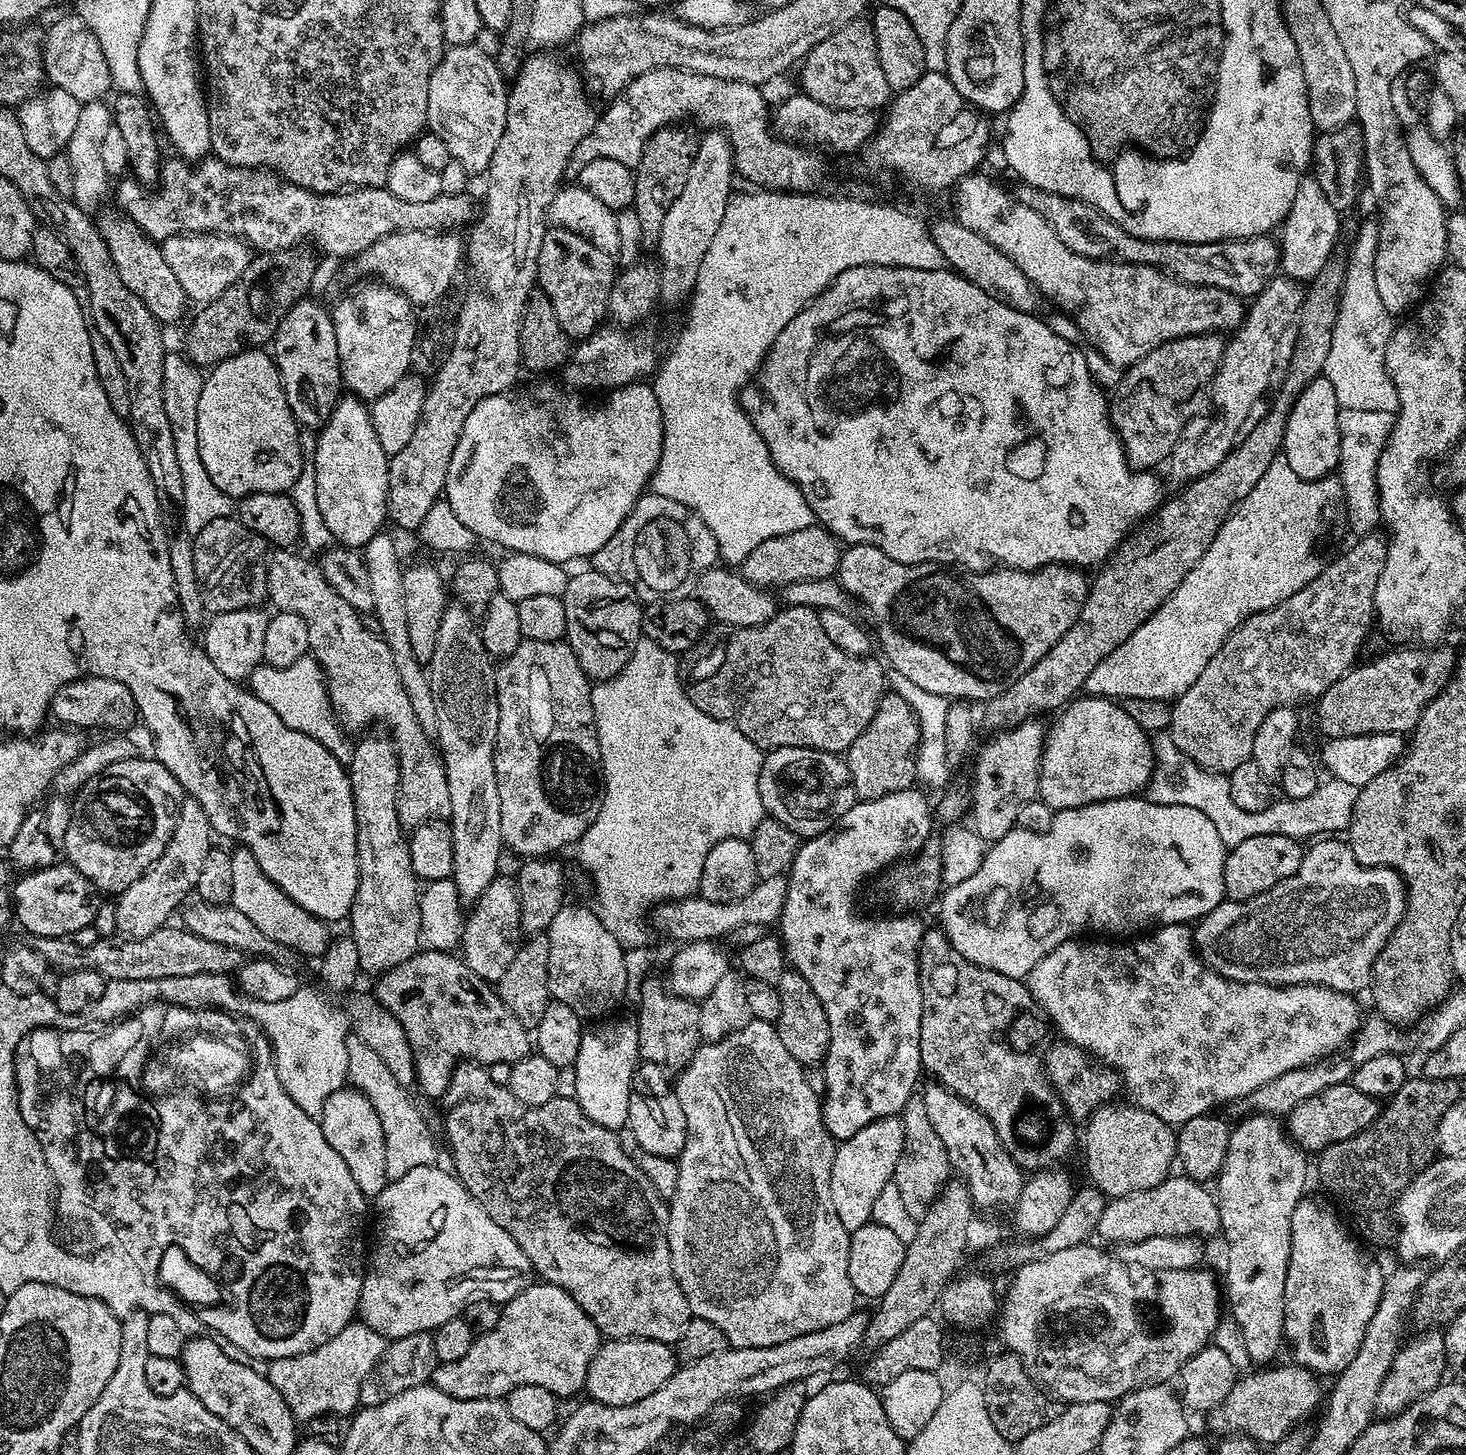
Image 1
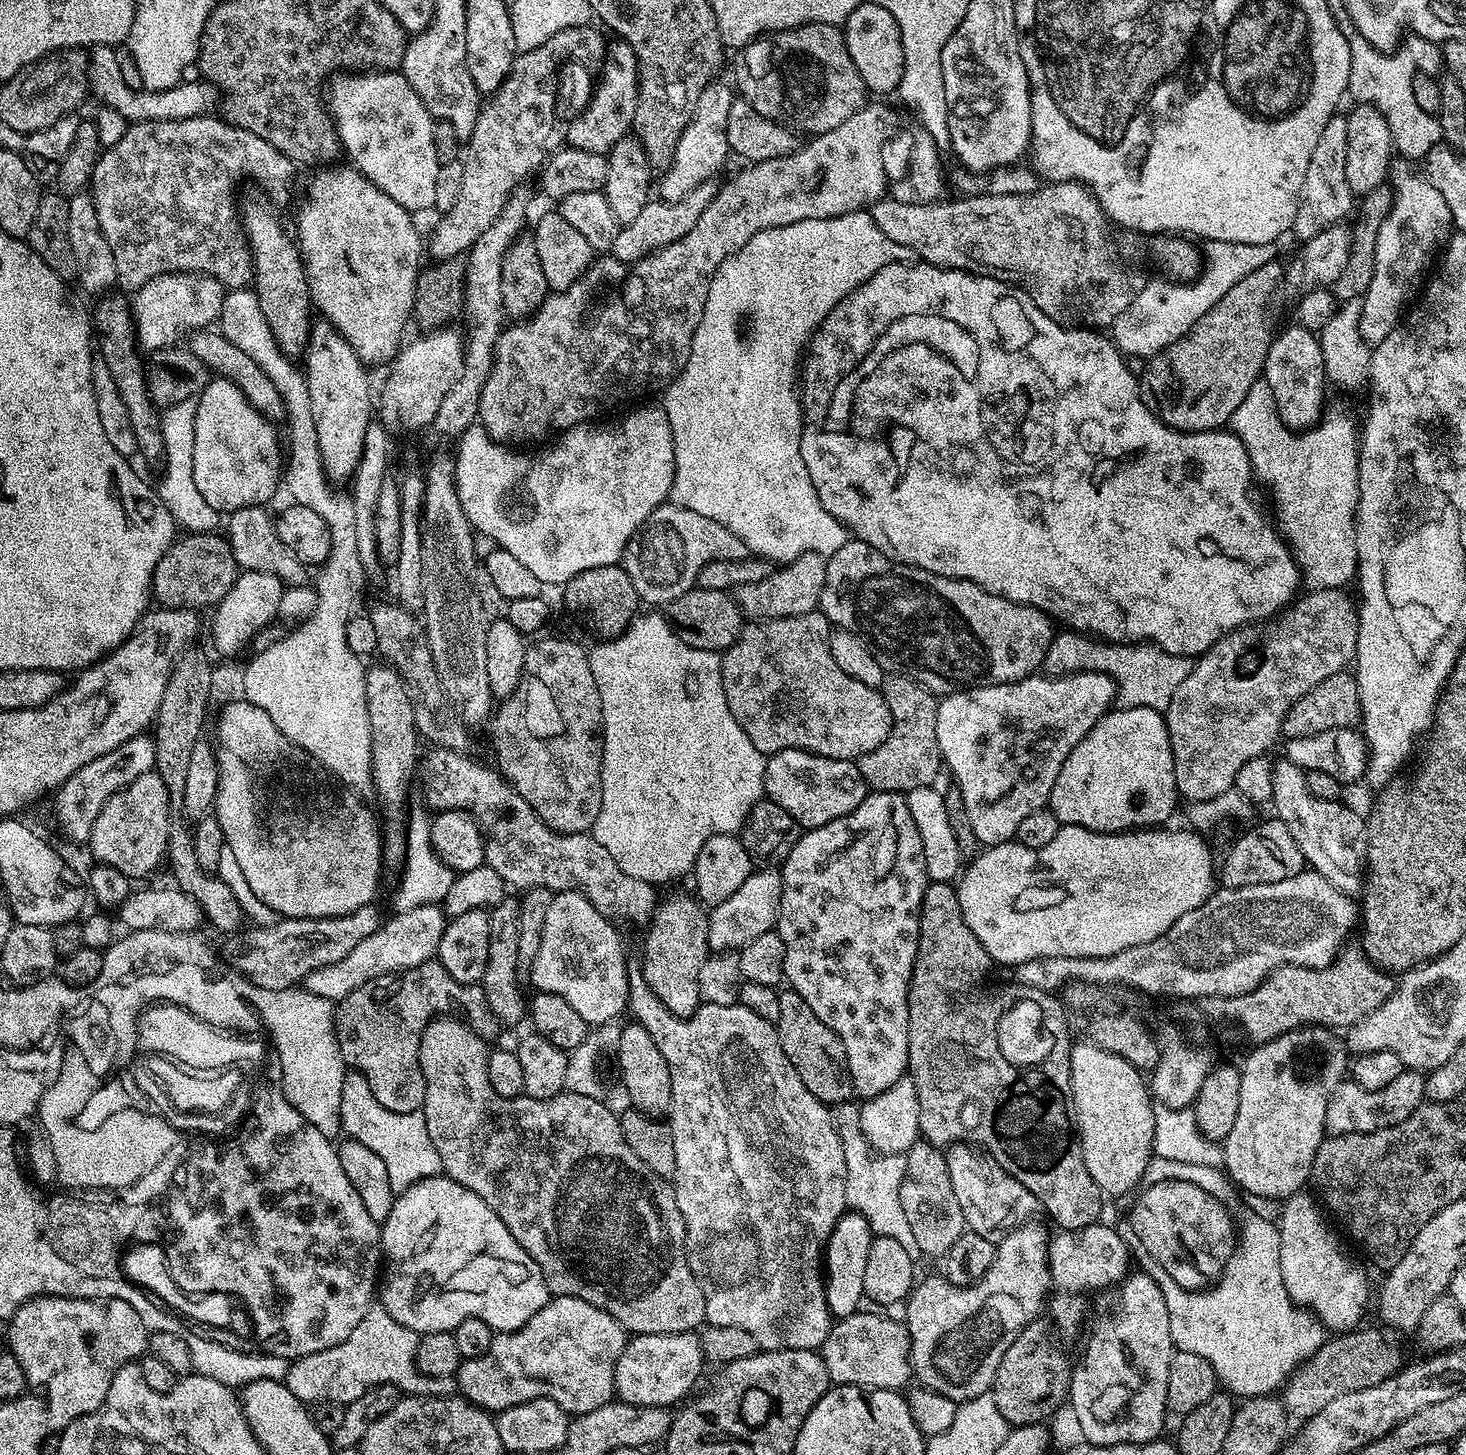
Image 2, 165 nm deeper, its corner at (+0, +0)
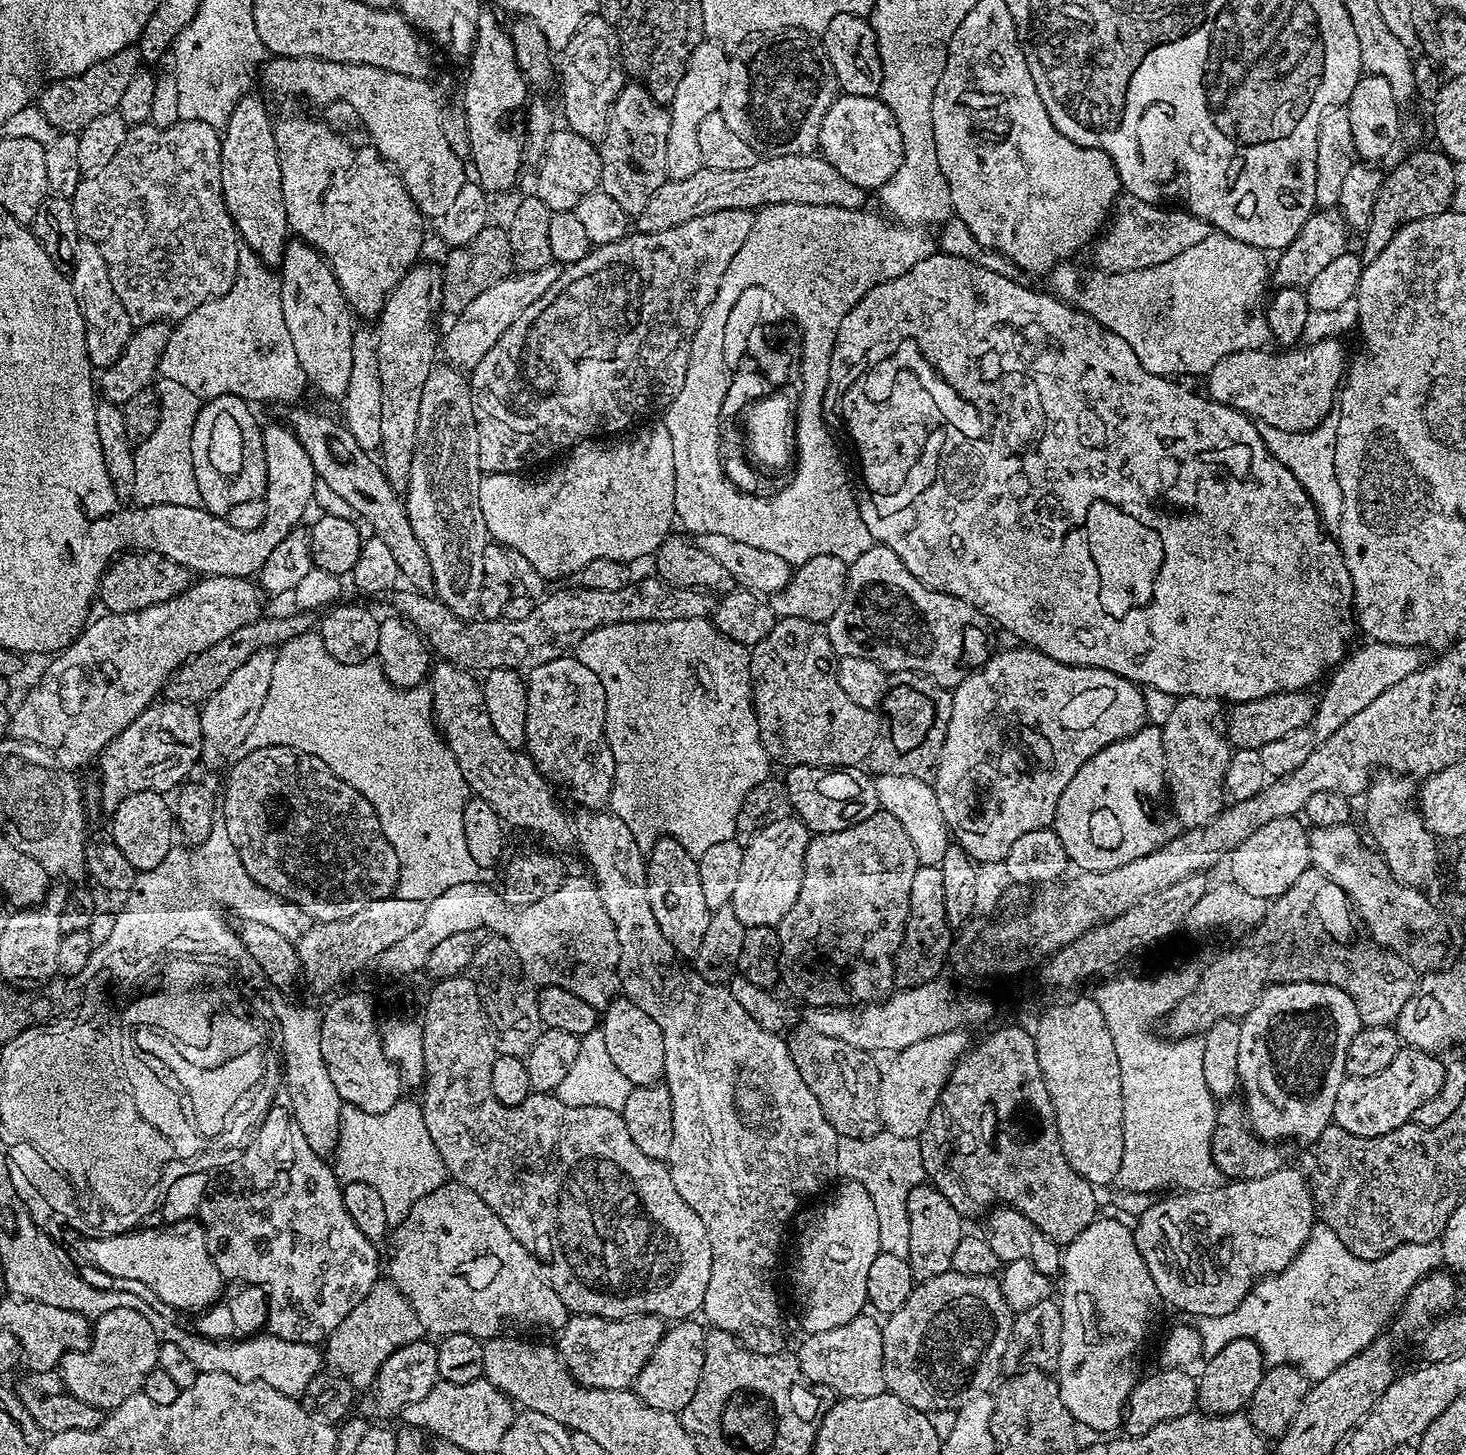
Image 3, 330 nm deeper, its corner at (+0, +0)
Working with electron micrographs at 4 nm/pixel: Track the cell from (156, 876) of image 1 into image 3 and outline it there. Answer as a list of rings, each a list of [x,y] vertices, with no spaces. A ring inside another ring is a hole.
[[[275,651],[254,653],[250,658],[246,658],[246,662],[242,662],[242,666],[238,666],[238,670],[234,670],[234,674],[230,674],[230,678],[226,678],[222,690],[218,690],[209,700],[204,701],[199,709],[204,735],[200,754],[202,764],[206,767],[223,769],[244,748],[243,744],[249,743],[254,726],[258,722],[258,714],[270,690],[270,674],[274,670],[275,661]]]

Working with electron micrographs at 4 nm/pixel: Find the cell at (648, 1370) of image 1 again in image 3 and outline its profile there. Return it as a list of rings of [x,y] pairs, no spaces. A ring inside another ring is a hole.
[[[689,1318],[676,1323],[665,1331],[664,1337],[660,1339],[654,1354],[650,1356],[650,1362],[642,1368],[642,1374],[638,1376],[634,1385],[634,1391],[640,1397],[643,1404],[649,1404],[654,1410],[679,1414],[685,1406],[694,1398],[698,1390],[700,1380],[704,1376],[704,1363],[706,1362],[706,1345],[704,1342],[705,1325],[699,1324],[699,1319]]]

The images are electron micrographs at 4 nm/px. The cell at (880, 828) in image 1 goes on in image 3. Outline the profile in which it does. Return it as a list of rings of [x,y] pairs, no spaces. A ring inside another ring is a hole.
[[[877,810],[873,816],[865,820],[857,820],[846,830],[837,832],[822,832],[809,839],[802,870],[802,890],[798,890],[798,898],[794,906],[786,913],[786,918],[778,926],[780,934],[780,959],[782,961],[782,980],[796,996],[801,996],[806,1003],[812,1004],[813,1009],[818,1008],[851,1008],[878,1004],[892,996],[898,984],[896,971],[896,956],[904,945],[904,934],[908,929],[911,917],[910,886],[914,883],[914,874],[922,867],[918,854],[914,854],[914,842],[910,842],[910,834],[902,830],[902,822],[894,818],[894,814]]]

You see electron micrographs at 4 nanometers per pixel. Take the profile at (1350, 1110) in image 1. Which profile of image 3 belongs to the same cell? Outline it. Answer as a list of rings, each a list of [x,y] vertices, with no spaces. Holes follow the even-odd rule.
[[[1401,1047],[1394,1062],[1390,1062],[1386,1070],[1369,1076],[1348,1076],[1342,1086],[1338,1086],[1332,1123],[1362,1138],[1374,1138],[1390,1134],[1390,1130],[1398,1130],[1398,1126],[1411,1121],[1418,1106],[1430,1102],[1430,1098],[1442,1090],[1444,1065],[1445,1061],[1439,1055],[1417,1048]]]

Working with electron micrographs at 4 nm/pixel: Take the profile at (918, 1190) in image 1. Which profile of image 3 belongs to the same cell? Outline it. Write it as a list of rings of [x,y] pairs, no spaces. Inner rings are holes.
[[[923,1182],[909,1196],[910,1252],[908,1265],[912,1268],[913,1277],[921,1281],[932,1276],[952,1271],[954,1250],[960,1239],[966,1235],[965,1217],[955,1205],[931,1183]]]

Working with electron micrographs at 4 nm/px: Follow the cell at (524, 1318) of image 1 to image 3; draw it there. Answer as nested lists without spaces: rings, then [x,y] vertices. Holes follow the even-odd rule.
[[[572,1314],[564,1327],[559,1329],[558,1351],[579,1384],[607,1392],[622,1392],[635,1385],[665,1331],[665,1321],[659,1316],[627,1316],[624,1320],[607,1320]]]

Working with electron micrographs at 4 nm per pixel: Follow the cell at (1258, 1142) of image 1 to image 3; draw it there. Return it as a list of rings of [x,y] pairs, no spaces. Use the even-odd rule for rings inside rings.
[[[1272,984],[1260,995],[1260,1001],[1240,1021],[1238,1074],[1246,1123],[1261,1140],[1308,1140],[1315,1142],[1332,1123],[1334,1098],[1346,1079],[1346,1050],[1362,1025],[1358,1006],[1346,990],[1329,984]]]

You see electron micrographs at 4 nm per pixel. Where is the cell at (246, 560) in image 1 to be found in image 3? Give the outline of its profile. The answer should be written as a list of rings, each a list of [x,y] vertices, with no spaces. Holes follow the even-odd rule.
[[[144,550],[139,554],[121,555],[109,565],[100,582],[98,600],[101,605],[105,604],[108,612],[137,612],[180,596],[193,583],[193,573],[179,559],[163,556],[158,550]]]

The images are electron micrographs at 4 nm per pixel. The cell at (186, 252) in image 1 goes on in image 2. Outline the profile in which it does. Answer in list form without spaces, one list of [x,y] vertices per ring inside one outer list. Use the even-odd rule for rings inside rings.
[[[167,272],[161,276],[155,276],[150,282],[146,282],[146,286],[139,288],[130,300],[136,321],[136,338],[139,347],[144,350],[171,348],[179,341],[176,340],[179,336],[184,338],[196,329],[207,329],[215,325],[220,319],[225,295],[224,284],[218,282],[218,278],[204,276],[201,272]]]

